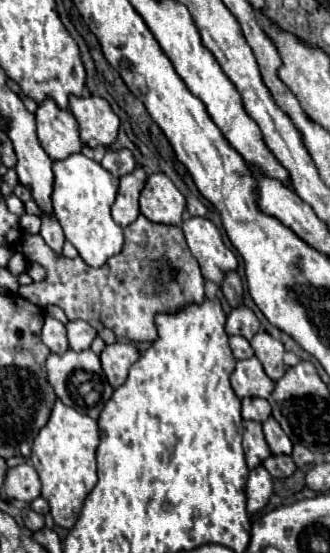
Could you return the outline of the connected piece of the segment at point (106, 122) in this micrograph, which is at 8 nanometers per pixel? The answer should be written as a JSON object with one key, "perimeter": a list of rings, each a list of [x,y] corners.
{"perimeter":[[[71,96],[69,110],[79,122],[83,144],[95,148],[95,146],[111,146],[115,142],[119,130],[119,116],[113,112],[111,104],[105,98]]]}

